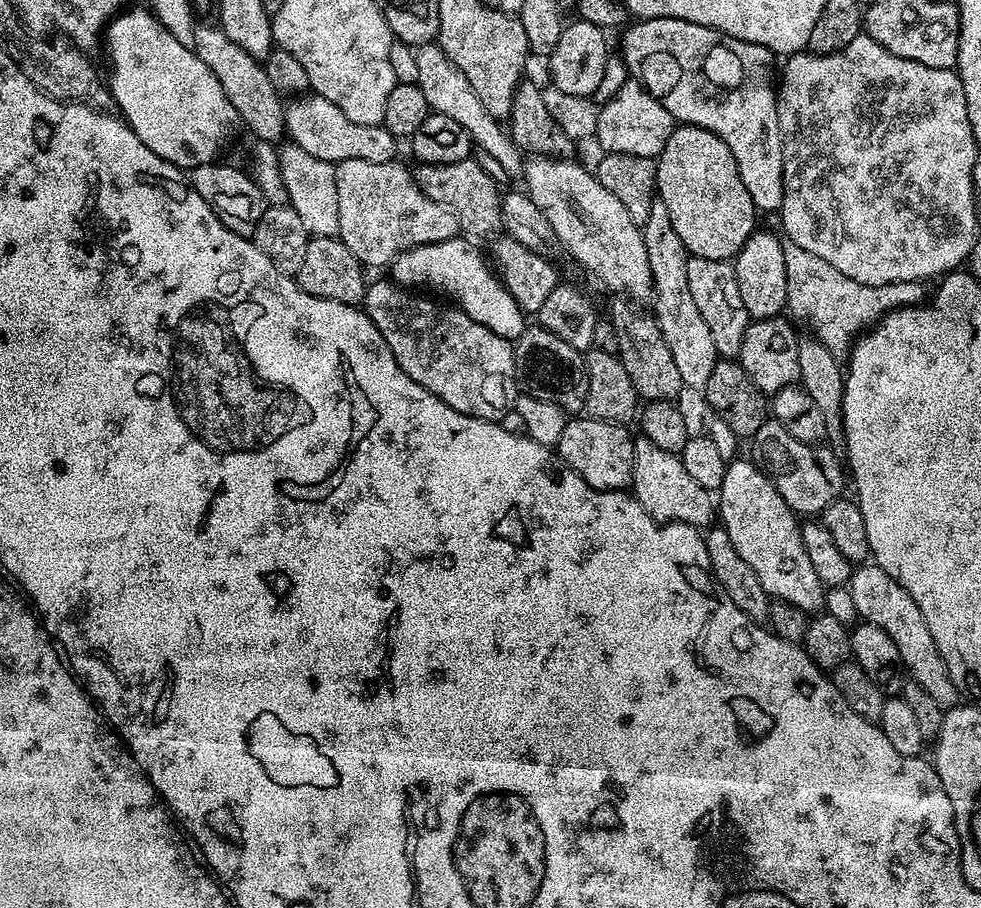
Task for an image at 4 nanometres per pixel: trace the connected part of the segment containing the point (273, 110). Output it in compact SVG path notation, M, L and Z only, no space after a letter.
M203 22L197 23L194 30L194 48L200 60L212 70L222 84L226 96L236 110L239 121L254 133L255 139L277 143L279 137L285 135L284 104L277 89L271 85L263 65L231 42L217 25L208 26Z

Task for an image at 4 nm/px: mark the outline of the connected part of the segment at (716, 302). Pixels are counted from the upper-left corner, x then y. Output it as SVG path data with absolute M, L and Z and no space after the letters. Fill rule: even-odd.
M691 256L686 266L686 282L690 286L690 295L694 297L702 319L710 330L717 357L739 357L750 317L742 302L742 293L738 290L738 278L735 277L733 265L727 260Z

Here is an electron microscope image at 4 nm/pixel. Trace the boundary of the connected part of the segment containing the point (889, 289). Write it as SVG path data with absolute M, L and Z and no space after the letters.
M788 242L784 244L786 264L787 311L797 321L808 324L807 331L822 342L832 353L844 354L856 337L867 333L873 326L897 310L911 309L925 299L925 285L918 281L894 282L892 285L868 286L838 274L830 262L802 250L802 246Z

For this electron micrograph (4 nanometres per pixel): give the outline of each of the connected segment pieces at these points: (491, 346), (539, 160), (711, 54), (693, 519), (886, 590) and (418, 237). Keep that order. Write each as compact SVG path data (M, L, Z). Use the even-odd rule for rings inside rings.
M385 278L371 281L362 301L363 312L374 322L376 335L384 339L398 366L446 406L467 416L499 421L515 405L518 395L513 345L494 330L478 326L458 307L443 308L420 300L404 308L407 296L409 289Z
M532 156L525 161L522 177L527 195L540 208L554 229L559 245L564 246L567 252L590 273L594 274L612 294L623 294L633 302L651 301L652 275L650 262L646 253L643 231L633 222L630 214L618 198L606 186L596 180L595 173L576 163L575 159L552 158L548 156Z
M678 18L637 19L623 29L619 55L623 57L631 79L636 80L666 110L670 110L673 121L693 124L702 130L710 130L730 146L734 162L738 162L738 174L750 193L757 213L779 213L784 189L784 163L782 162L782 134L778 130L778 106L774 76L772 80L772 60L774 53L769 48L759 49L760 68L748 68L752 56L750 46L738 38L730 38L713 28L698 26Z
M643 438L634 446L634 474L630 485L635 503L641 504L659 523L689 524L701 530L707 529L717 519L718 508L713 493L707 492L682 466L679 455L666 450L658 450L654 442Z
M874 562L861 563L853 571L852 579L848 581L847 588L854 598L854 610L857 617L865 624L879 626L886 630L886 635L898 646L900 660L904 663L904 671L910 677L911 683L922 686L934 702L942 709L957 707L958 689L946 670L946 662L934 646L934 638L930 634L930 626L926 626L926 618L922 618L922 610L918 610L918 602L886 574L886 570L879 568Z
M395 159L388 162L368 162L364 160L346 160L335 165L338 188L338 230L347 250L360 263L369 268L391 265L398 254L423 244L434 244L457 239L460 227L458 218L450 214L446 206L438 206L416 185L416 177L408 172Z

